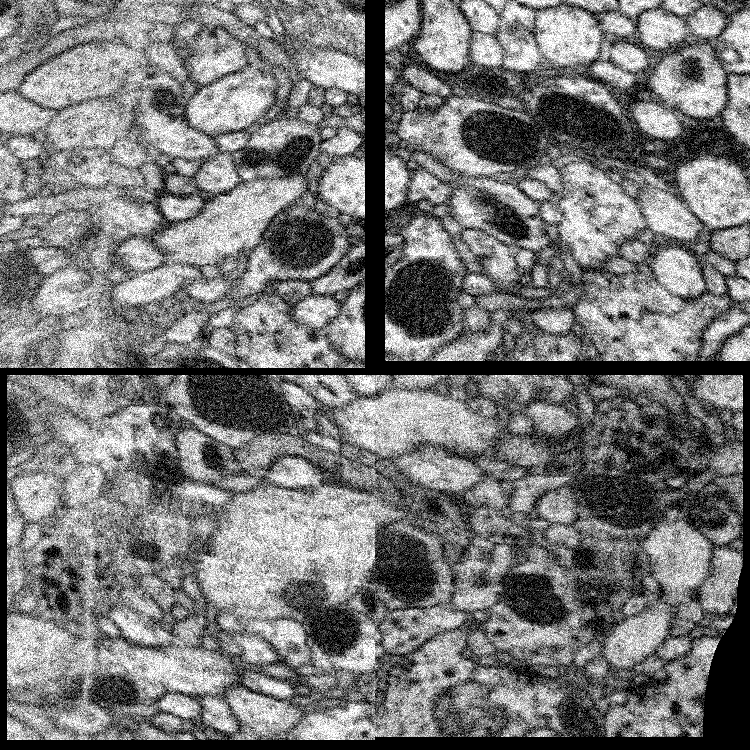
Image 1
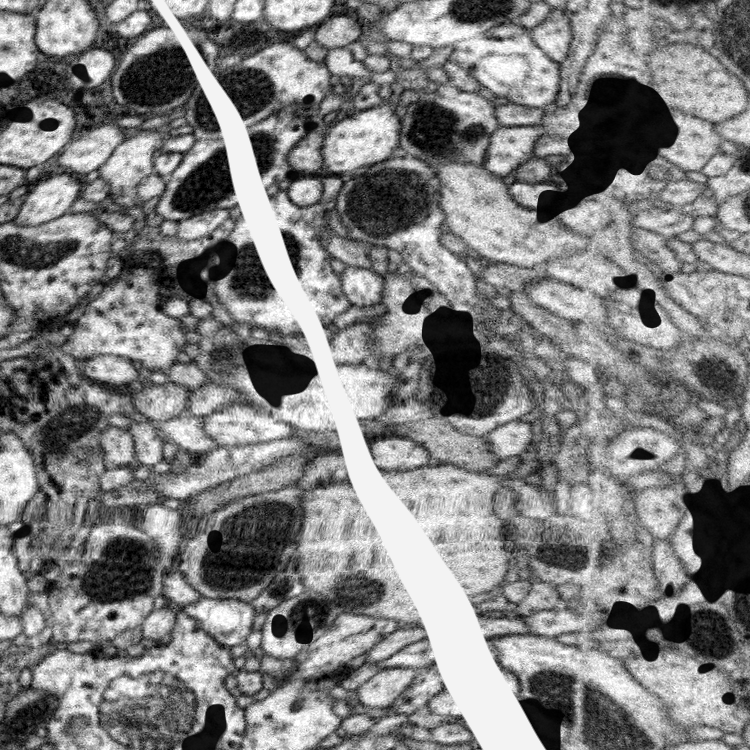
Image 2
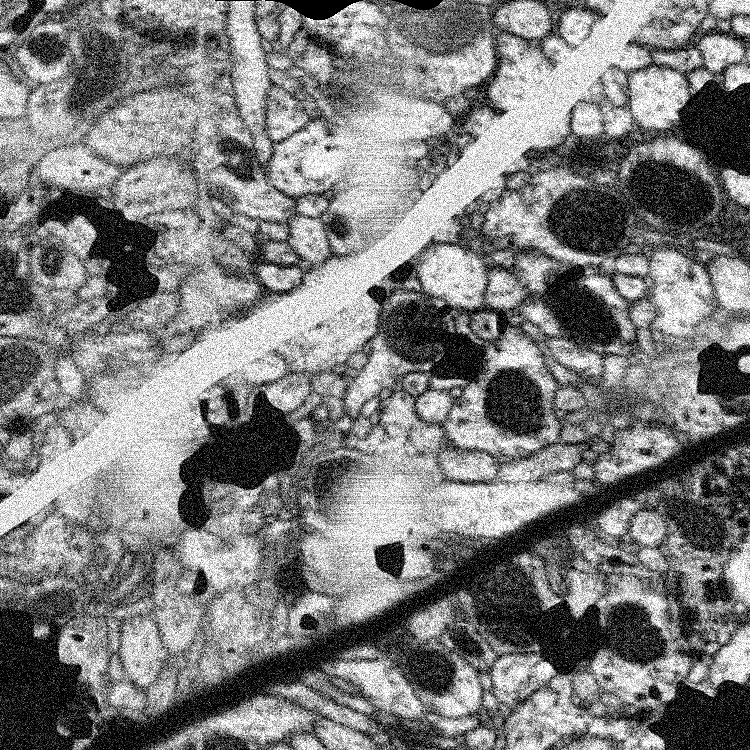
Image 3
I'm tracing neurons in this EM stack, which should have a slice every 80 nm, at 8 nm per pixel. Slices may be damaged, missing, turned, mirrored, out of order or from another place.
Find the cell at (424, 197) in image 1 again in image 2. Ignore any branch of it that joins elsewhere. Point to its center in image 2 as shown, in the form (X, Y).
(304, 156)

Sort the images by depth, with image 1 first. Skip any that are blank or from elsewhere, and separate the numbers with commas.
1, 3, 2

